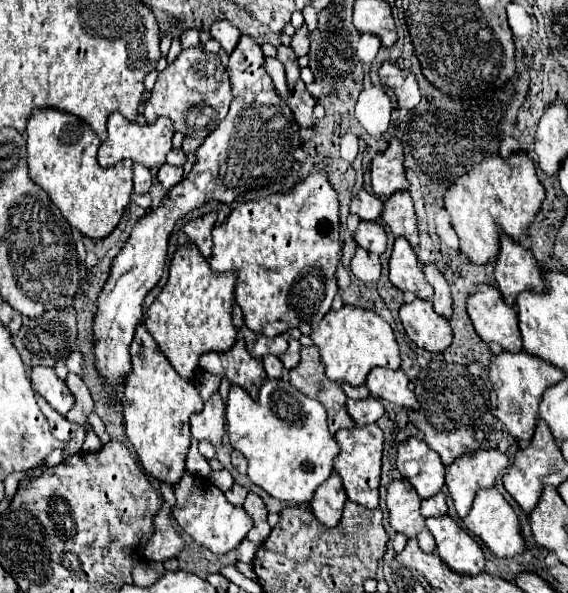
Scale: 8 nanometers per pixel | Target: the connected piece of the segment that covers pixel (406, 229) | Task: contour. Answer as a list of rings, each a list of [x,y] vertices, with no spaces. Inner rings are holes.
[[[394,192],[384,204],[382,216],[394,236],[404,236],[412,246],[418,246],[418,224],[410,192]]]

